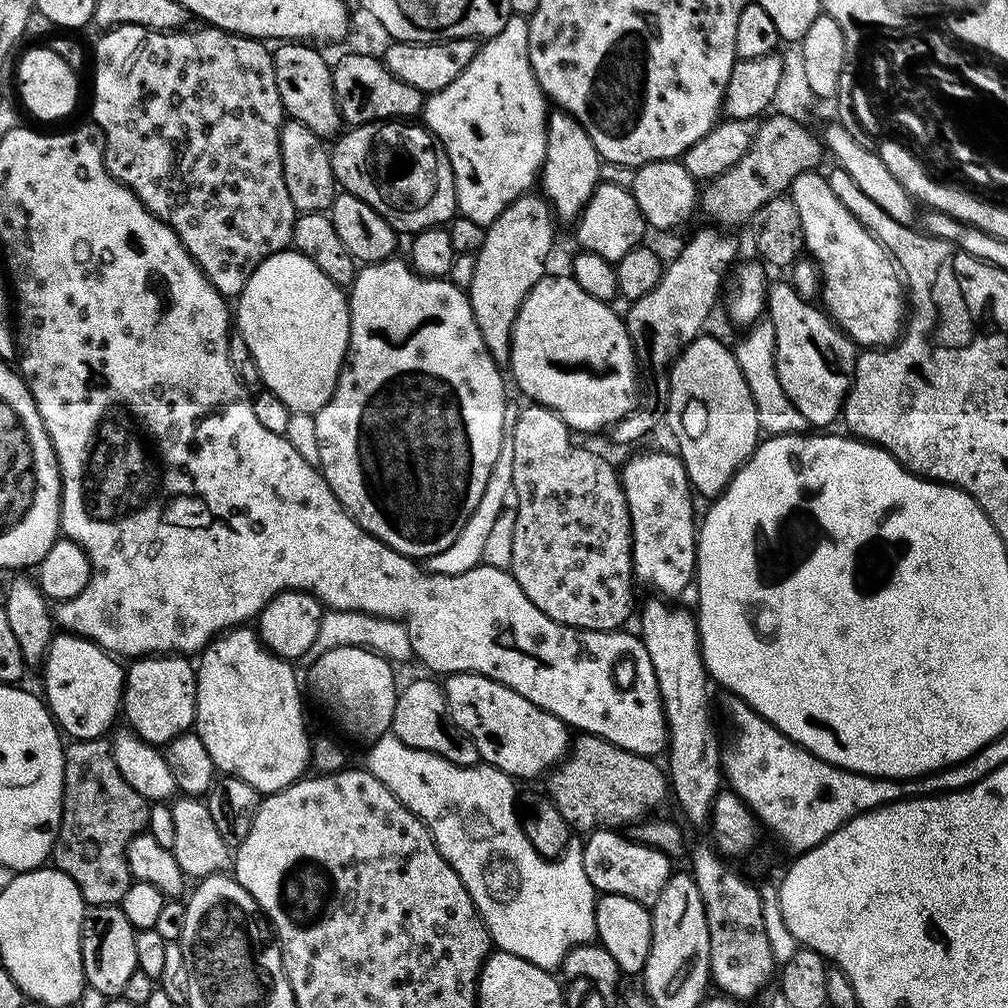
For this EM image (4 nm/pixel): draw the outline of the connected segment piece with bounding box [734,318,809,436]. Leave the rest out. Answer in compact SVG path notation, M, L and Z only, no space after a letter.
M761 318L745 332L748 333L737 344L734 344L734 351L738 366L742 366L742 378L746 378L746 386L750 386L750 395L754 397L761 433L768 436L803 433L809 427L806 418L802 418L798 406L794 406L794 402L790 402L786 390L782 390L782 382L778 382L776 339L774 338L772 321Z

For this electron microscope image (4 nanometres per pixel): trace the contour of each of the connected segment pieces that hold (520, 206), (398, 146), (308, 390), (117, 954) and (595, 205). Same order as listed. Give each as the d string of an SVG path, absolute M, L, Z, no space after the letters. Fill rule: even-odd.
M525 194L510 202L483 233L484 241L474 252L474 278L470 278L468 301L474 322L497 364L507 365L512 349L514 318L530 290L549 271L548 255L556 240L556 224L551 204L543 195Z
M377 122L375 124L357 124L349 127L343 134L335 137L334 143L330 148L330 155L332 158L332 169L334 170L334 178L336 179L337 185L343 191L354 194L354 198L362 198L366 202L366 206L370 206L384 221L391 227L395 228L397 233L404 234L415 234L426 230L427 228L438 228L447 225L448 219L453 215L457 215L457 204L455 196L455 176L454 170L451 168L450 158L441 148L440 142L434 137L432 132L428 128L421 126L416 122Z
M285 250L260 263L235 301L234 324L240 327L237 328L238 334L246 346L250 346L250 354L267 391L277 395L292 412L314 414L328 404L336 389L340 369L344 367L344 358L348 355L350 314L345 289L330 282L310 258L295 250Z
M101 904L87 909L80 930L82 946L82 970L84 982L103 998L123 997L126 982L138 970L138 957L134 951L134 938L137 929L133 928L126 914L114 904Z
M599 183L590 194L583 212L575 221L576 240L585 252L598 254L598 258L606 258L619 262L630 254L630 250L641 247L646 231L644 215L638 210L638 202L632 197L631 191L620 185Z

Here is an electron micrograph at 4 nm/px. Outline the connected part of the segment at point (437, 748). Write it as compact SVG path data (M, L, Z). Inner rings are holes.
M412 680L405 688L403 685L399 689L390 732L414 750L432 752L463 768L473 768L481 763L478 746L474 746L469 736L464 735L452 721L452 715L448 713L448 700L437 681L435 684L432 680Z

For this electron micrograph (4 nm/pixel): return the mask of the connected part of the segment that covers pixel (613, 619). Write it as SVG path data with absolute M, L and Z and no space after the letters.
M532 402L520 408L518 414L518 427L514 430L514 482L512 483L512 496L516 500L516 521L512 524L512 565L510 571L512 577L522 586L522 594L542 610L554 622L565 624L567 628L581 628L582 630L598 630L599 632L615 632L623 629L624 624L632 616L632 603L636 600L636 592L632 584L637 583L636 575L632 572L632 522L628 509L628 498L624 488L620 485L620 472L618 468L598 458L589 451L578 449L570 444L571 431L562 422L562 418L556 412L544 408L540 404Z

